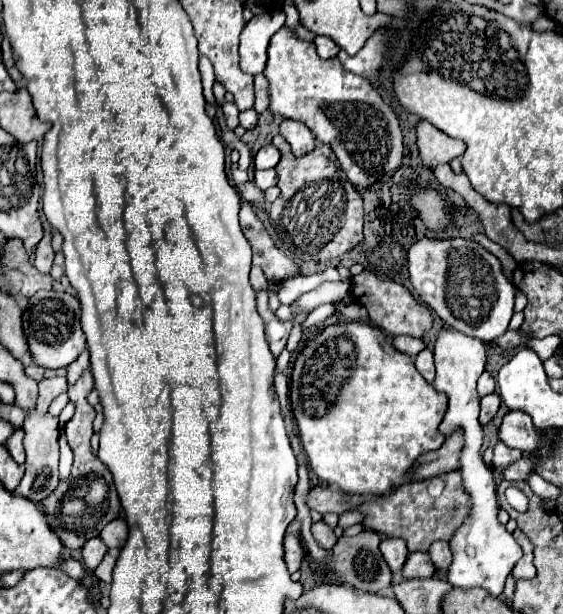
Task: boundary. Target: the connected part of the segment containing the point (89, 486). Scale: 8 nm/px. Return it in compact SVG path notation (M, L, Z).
M85 371L83 377L67 391L69 399L77 403L77 411L75 411L73 419L65 425L65 435L67 435L69 447L73 449L75 461L73 461L73 469L71 469L71 479L67 483L59 483L59 489L55 493L51 493L47 497L47 501L43 501L47 519L67 549L83 547L85 541L99 535L99 531L107 523L111 523L113 519L117 519L121 515L121 503L119 503L119 495L115 491L113 475L101 463L101 459L97 455L93 455L91 445L89 445L89 439L93 435L93 419L95 419L95 409L87 403L87 393L91 389L93 389L93 377L89 371Z

